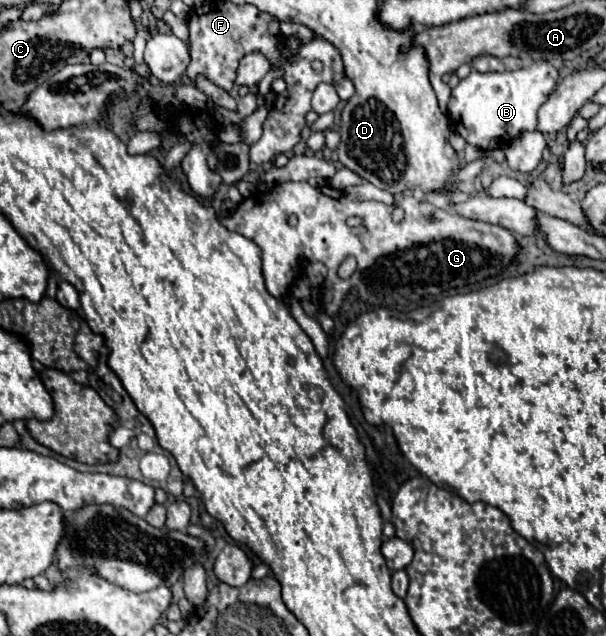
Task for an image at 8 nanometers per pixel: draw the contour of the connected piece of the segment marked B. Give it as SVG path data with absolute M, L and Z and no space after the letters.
M534 61L522 69L504 73L472 71L456 89L452 89L448 105L452 129L482 151L504 147L504 143L524 131L536 131L538 109L556 87L558 75L558 69L550 61Z

